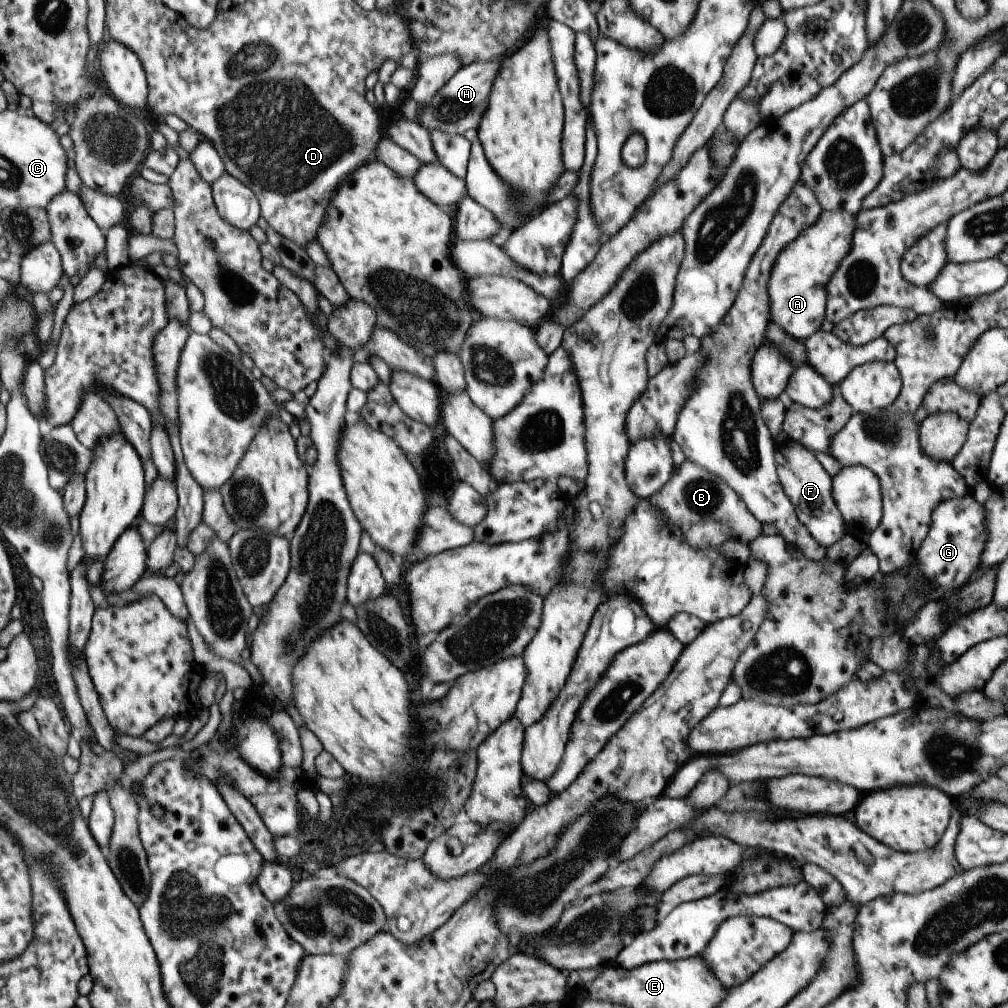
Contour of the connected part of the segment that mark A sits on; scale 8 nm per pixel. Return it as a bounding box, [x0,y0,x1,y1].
[767,211,854,341]

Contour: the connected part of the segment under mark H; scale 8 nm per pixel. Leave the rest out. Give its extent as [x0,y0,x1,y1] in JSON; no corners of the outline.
[416,59,499,135]

